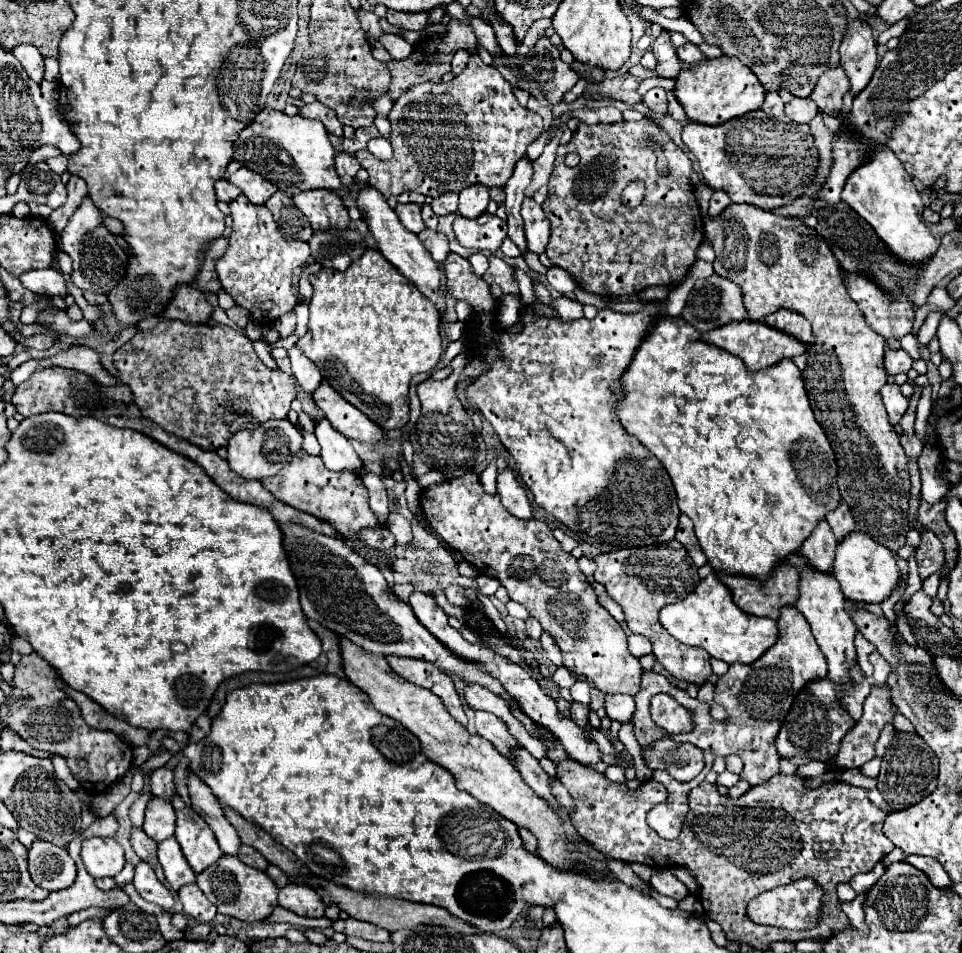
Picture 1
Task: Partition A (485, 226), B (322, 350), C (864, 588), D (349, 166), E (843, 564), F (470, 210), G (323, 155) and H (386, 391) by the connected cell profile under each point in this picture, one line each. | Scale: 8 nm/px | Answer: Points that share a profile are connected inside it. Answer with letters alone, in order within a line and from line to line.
A
B H
C E
D
F
G

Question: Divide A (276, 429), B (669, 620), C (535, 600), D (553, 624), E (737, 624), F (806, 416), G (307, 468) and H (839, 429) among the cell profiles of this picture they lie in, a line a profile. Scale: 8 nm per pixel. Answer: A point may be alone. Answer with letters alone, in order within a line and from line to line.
A
B E
C D
F
G
H

